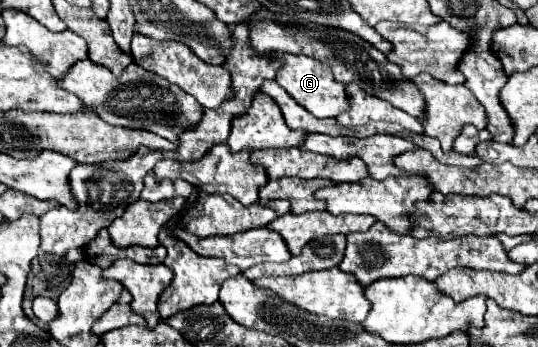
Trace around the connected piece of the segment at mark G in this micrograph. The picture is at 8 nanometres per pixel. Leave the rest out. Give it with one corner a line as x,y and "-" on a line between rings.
278,54
282,60
282,68
276,74
276,82
310,114
316,118
332,118
338,116
340,112
348,110
348,96
342,84
334,82
328,66
322,66
322,62
308,58
308,56
296,56
296,54

